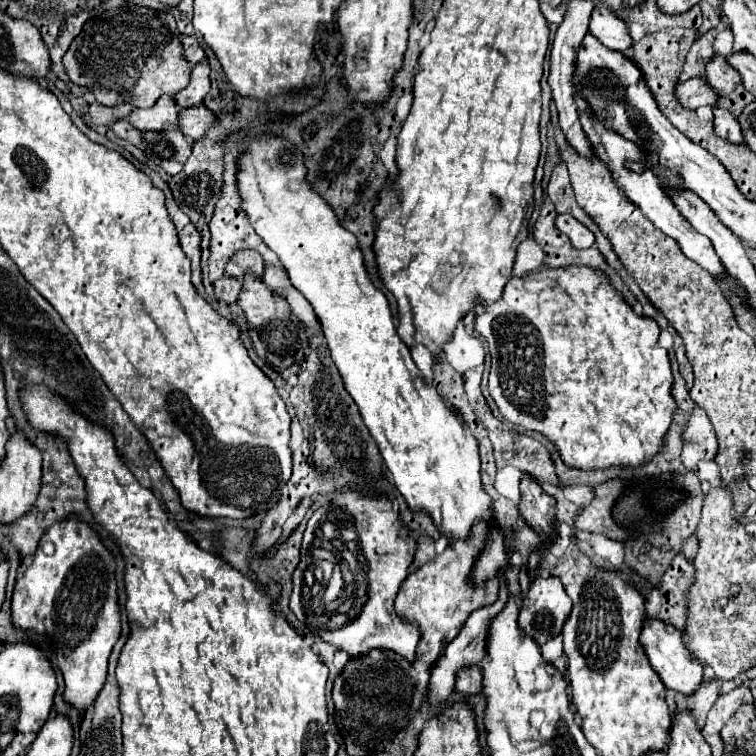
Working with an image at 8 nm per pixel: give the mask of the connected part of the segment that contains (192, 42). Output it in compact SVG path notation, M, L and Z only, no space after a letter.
M198 36L182 38L182 46L184 46L184 58L190 64L190 68L194 68L198 62L206 62L206 54Z

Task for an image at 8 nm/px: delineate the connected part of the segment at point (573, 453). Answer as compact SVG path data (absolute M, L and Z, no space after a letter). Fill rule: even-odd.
M570 266L570 268L548 268L530 276L522 276L522 278L512 278L506 286L504 286L504 294L498 302L494 304L484 304L486 312L476 316L476 332L486 340L490 356L492 356L492 366L490 366L490 378L488 378L488 390L500 410L500 414L504 416L506 422L512 422L516 426L522 426L524 430L534 430L540 432L542 436L546 436L560 452L564 464L568 468L576 468L576 470L604 470L604 468L638 468L638 466L646 466L666 444L666 434L670 430L674 412L676 412L676 400L672 396L672 386L674 386L674 378L672 378L672 364L670 364L670 356L668 350L660 346L658 336L660 336L660 328L654 320L644 318L644 316L636 316L632 312L632 308L620 298L620 294L610 286L608 278L594 270L594 268L586 268L586 266Z

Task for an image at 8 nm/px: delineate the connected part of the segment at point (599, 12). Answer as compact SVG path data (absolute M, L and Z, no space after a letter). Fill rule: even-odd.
M596 4L596 8L592 10L588 32L592 36L596 36L604 46L608 46L612 50L624 52L624 50L628 50L634 44L626 22L616 18L612 14L612 10L602 6L602 4Z

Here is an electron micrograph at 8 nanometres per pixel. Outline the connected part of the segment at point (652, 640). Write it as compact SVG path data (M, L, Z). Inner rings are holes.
M646 616L644 628L640 634L640 644L646 652L652 668L658 672L658 676L666 688L672 688L682 694L692 694L698 688L698 684L702 682L702 664L690 654L690 650L686 650L684 642L682 642L682 632L680 630L668 632L666 628L668 628L668 624L664 620Z

